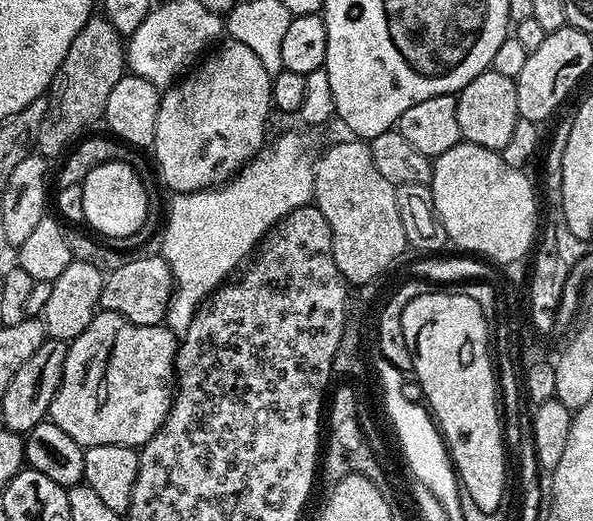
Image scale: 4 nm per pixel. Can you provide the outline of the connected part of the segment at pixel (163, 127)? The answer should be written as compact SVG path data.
M234 40L225 42L212 49L190 73L180 77L174 86L164 89L159 99L153 162L157 167L157 178L159 174L160 180L175 194L205 190L230 179L235 171L251 161L265 146L263 137L267 134L267 117L273 114L272 76L265 72L264 65L252 49Z

